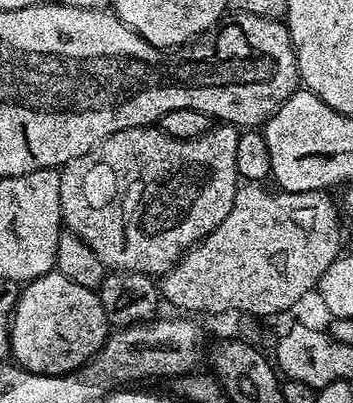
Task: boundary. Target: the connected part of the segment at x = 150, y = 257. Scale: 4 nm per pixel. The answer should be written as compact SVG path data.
M150 125L123 129L119 133L107 137L101 143L95 144L87 153L75 157L60 168L59 197L61 198L61 218L64 226L85 242L106 268L163 277L183 258L185 252L193 244L200 243L202 239L207 238L217 228L219 221L223 221L223 217L227 217L227 213L231 213L231 205L235 201L235 193L239 186L239 176L235 169L235 145L238 134L238 128L232 125L217 125L210 130L208 135L201 135L198 139L176 139L163 133L160 126Z

